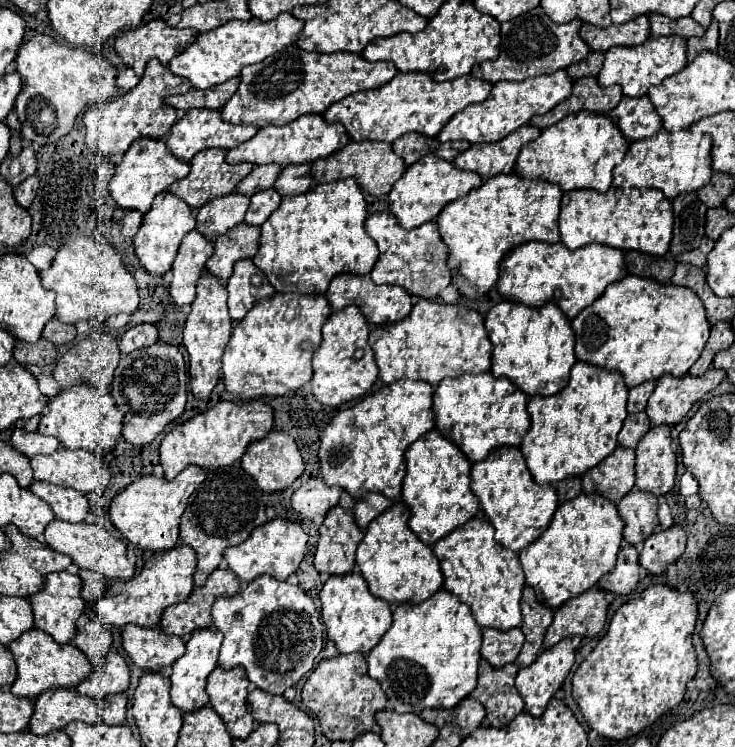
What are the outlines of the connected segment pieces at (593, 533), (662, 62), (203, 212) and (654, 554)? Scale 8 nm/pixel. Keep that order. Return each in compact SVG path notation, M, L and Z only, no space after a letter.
M579 495L563 503L547 531L533 545L519 553L525 583L535 589L537 599L551 609L561 607L565 601L591 589L603 575L613 571L615 557L621 549L623 523L617 507L601 495Z
M669 35L661 39L647 39L643 45L637 45L637 47L611 47L605 53L605 63L597 75L597 83L601 87L609 87L617 83L621 85L621 91L627 97L647 95L647 89L651 85L659 85L663 79L679 73L687 65L685 53L687 53L685 41L677 35Z
M241 193L225 195L225 199L215 199L197 209L197 231L205 239L217 239L229 233L235 225L243 223L243 215L249 207L249 197Z
M673 525L667 531L655 531L641 547L641 567L649 575L663 575L667 567L685 553L685 541L685 531L679 525Z

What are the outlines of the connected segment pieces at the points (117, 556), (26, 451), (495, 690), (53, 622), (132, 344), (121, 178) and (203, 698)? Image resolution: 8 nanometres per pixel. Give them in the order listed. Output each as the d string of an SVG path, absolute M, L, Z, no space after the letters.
M55 519L45 529L43 539L45 539L45 545L51 547L53 551L71 557L79 569L89 569L107 579L123 579L123 581L129 581L135 573L135 563L129 561L127 557L127 545L121 539L107 533L105 529L99 529L97 525L65 523L65 521Z
M15 429L11 435L11 445L21 451L25 457L33 455L51 455L59 449L57 439L41 435L41 433L27 433L25 429Z
M483 659L479 663L479 681L469 697L485 707L491 727L507 727L525 707L515 689L517 671L519 667L515 663L503 669L493 669Z
M49 573L45 577L45 589L31 595L31 607L35 613L35 627L49 633L57 643L69 643L77 633L77 619L83 613L83 599L81 599L81 577L73 573Z
M143 323L143 325L137 325L121 335L119 351L123 355L129 355L137 349L145 349L145 347L153 345L155 341L157 341L157 327L151 323Z
M143 139L133 143L133 147L129 147L129 151L123 155L123 161L117 165L117 171L109 183L109 193L121 209L147 213L155 195L167 191L171 183L183 179L187 173L189 173L189 165L169 155L169 149L163 141Z
M205 629L205 631L193 631L191 639L187 641L187 649L183 653L181 659L177 659L177 663L173 663L173 673L171 673L171 703L181 711L181 713L189 713L189 711L199 711L203 709L209 699L205 693L205 683L209 673L217 667L217 657L219 657L219 647L221 647L223 635L215 633L213 629Z

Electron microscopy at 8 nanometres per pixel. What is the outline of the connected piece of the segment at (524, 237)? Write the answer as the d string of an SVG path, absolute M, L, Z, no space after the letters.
M515 173L509 175L495 175L493 179L487 179L483 187L477 191L471 191L465 195L465 199L457 199L457 203L449 203L445 211L441 211L437 219L437 227L441 233L441 241L449 249L447 267L452 271L453 287L463 295L465 299L481 299L489 293L489 289L499 281L499 265L503 257L517 245L527 241L543 241L543 243L559 243L559 203L561 203L561 189L551 183L541 181L529 181L521 179Z

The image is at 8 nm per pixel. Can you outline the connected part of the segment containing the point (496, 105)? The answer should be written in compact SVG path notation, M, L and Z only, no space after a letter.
M555 71L551 75L529 77L525 81L499 81L493 85L489 97L481 103L473 103L461 113L453 115L445 129L437 135L441 143L447 141L469 141L469 143L493 143L501 141L521 125L525 125L533 115L543 115L559 105L563 99L571 95L573 81L565 75L565 71Z

